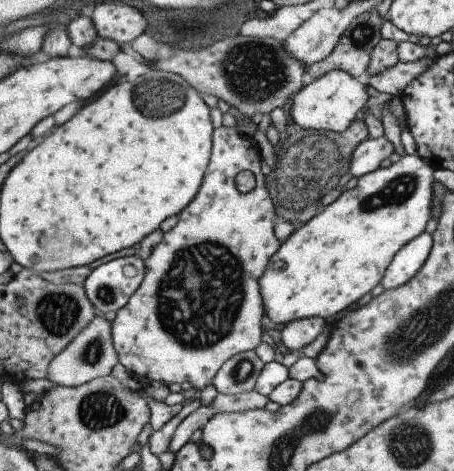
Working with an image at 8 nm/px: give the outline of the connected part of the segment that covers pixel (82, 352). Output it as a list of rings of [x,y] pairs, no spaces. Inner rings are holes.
[[[96,313],[94,318],[72,338],[48,364],[46,376],[52,384],[64,387],[75,387],[95,378],[102,378],[110,374],[112,366],[117,362],[111,332],[111,323],[101,313]]]

